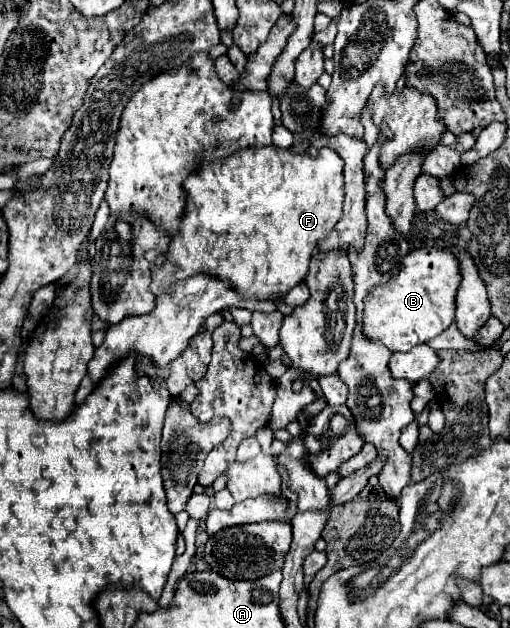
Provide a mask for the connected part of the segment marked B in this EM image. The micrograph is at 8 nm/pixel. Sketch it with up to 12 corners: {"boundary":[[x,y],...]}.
{"boundary":[[449,250],[407,254],[371,290],[363,336],[409,352],[455,318]]}

